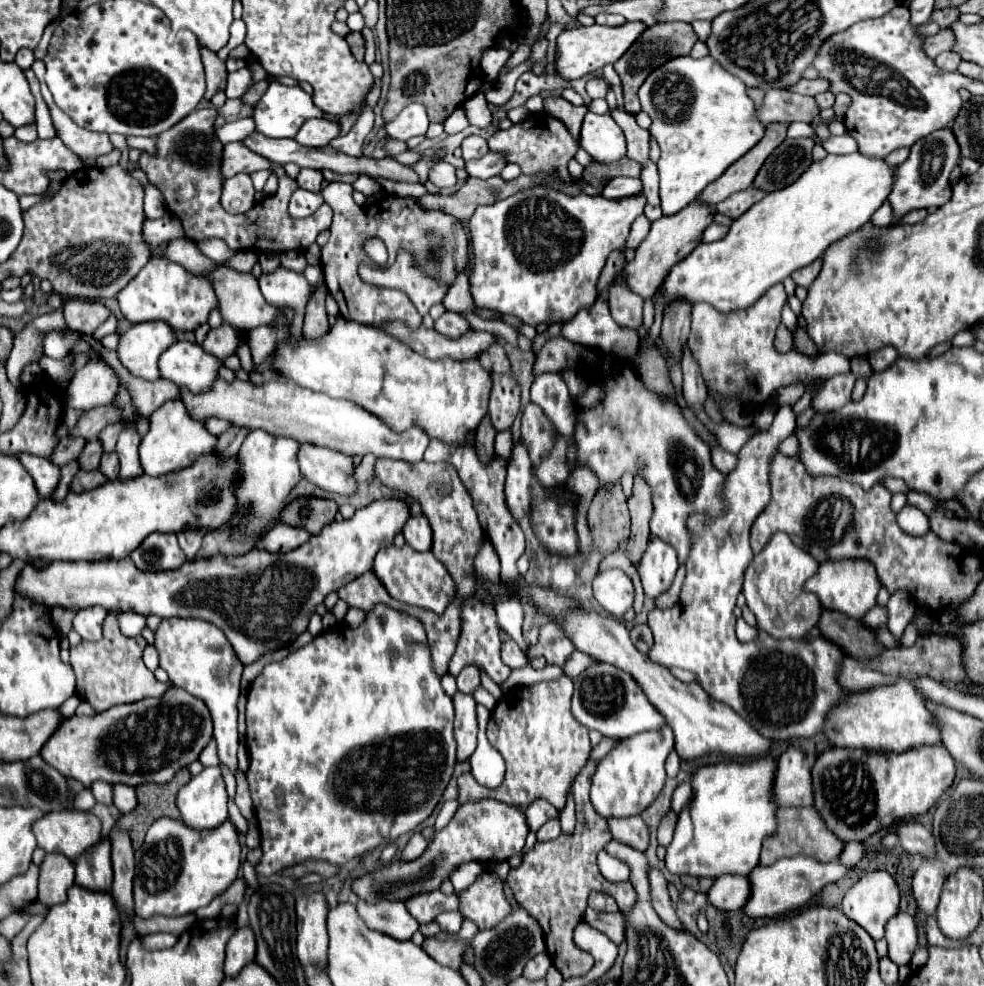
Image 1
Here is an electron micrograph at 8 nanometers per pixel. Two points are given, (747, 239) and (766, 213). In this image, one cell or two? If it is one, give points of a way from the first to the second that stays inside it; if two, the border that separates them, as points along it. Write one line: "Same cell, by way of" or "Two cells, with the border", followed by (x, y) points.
Same cell, by way of (767, 235)

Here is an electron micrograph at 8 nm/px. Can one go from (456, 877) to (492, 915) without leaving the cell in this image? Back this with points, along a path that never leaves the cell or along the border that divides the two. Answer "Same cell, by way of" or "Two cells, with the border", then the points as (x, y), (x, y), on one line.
Two cells, with the border (458, 895), (467, 890), (471, 884), (474, 884), (477, 878), (481, 874), (486, 873), (488, 869)

